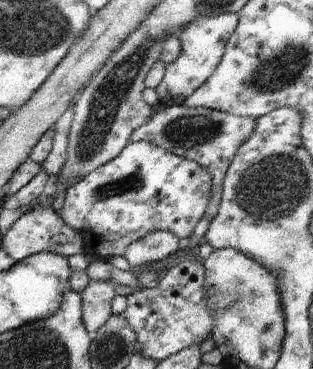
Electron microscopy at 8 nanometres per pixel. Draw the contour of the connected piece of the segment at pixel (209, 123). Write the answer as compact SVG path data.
M184 105L167 106L162 112L153 112L150 120L137 128L132 141L149 141L176 156L194 161L212 177L211 197L203 221L214 220L222 198L222 189L227 170L230 168L239 146L247 141L256 128L253 118L237 117L222 111L190 108Z

